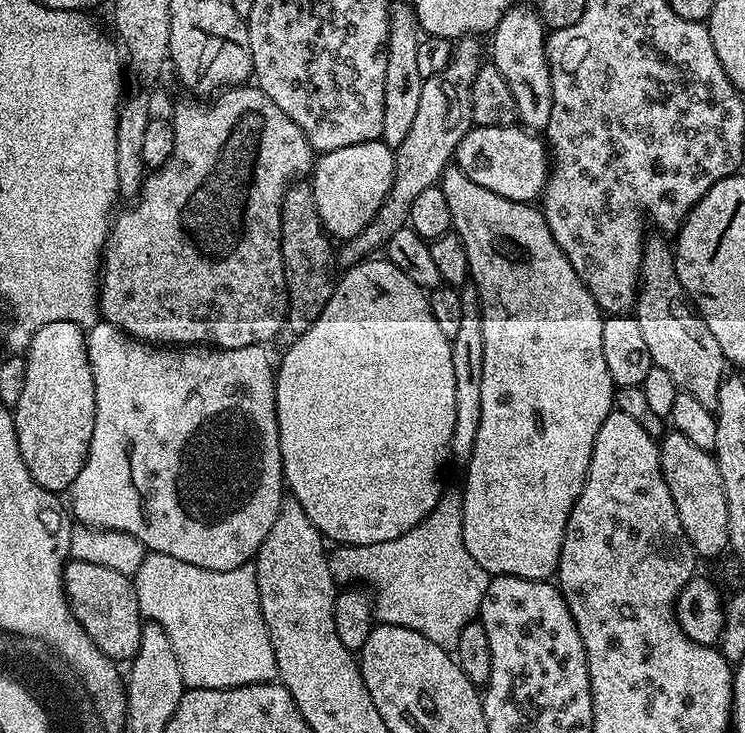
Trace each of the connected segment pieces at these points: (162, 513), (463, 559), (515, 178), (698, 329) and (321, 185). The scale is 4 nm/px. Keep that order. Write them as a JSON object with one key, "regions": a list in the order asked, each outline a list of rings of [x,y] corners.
{"regions":[[[[93,323],[86,332],[86,354],[90,358],[90,370],[94,374],[94,434],[90,438],[86,462],[78,478],[74,478],[70,489],[71,515],[81,525],[89,528],[130,534],[138,538],[138,542],[142,542],[148,552],[170,554],[170,558],[178,558],[178,562],[186,562],[190,566],[225,572],[249,563],[262,546],[266,534],[270,534],[270,526],[274,526],[274,518],[278,516],[280,504],[286,498],[286,481],[276,421],[274,360],[268,357],[268,350],[262,344],[237,348],[157,346],[137,340],[113,324]]],[[[457,489],[450,492],[446,490],[441,493],[440,500],[431,515],[414,530],[387,542],[333,547],[334,550],[328,552],[330,574],[336,579],[337,585],[352,586],[359,582],[371,589],[374,593],[374,616],[379,623],[418,630],[436,645],[455,647],[462,630],[479,613],[490,579],[488,572],[470,557],[465,540],[462,538],[462,504],[463,495]]],[[[473,126],[456,146],[455,167],[464,171],[470,182],[502,194],[519,204],[535,201],[543,193],[550,171],[550,152],[535,131],[523,126]]],[[[649,235],[645,239],[644,253],[640,259],[640,282],[634,305],[636,321],[642,330],[646,346],[650,350],[653,365],[666,370],[666,374],[670,374],[670,378],[674,378],[674,386],[679,391],[690,394],[690,398],[702,402],[702,406],[715,410],[718,406],[720,384],[726,379],[726,371],[724,372],[726,361],[722,354],[722,346],[718,346],[718,338],[714,338],[714,334],[710,334],[710,326],[706,326],[706,322],[700,317],[700,313],[692,307],[692,301],[684,293],[682,282],[678,282],[676,257],[669,241],[667,244],[664,241],[667,239],[663,235],[655,235]]],[[[360,138],[355,142],[344,142],[334,150],[319,153],[315,157],[310,173],[314,206],[318,206],[318,218],[329,237],[340,242],[349,240],[358,235],[371,222],[384,199],[390,194],[395,169],[395,151],[379,138]]]]}

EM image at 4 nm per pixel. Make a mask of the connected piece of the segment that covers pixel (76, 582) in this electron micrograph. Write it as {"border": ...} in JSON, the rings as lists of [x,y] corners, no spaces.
{"border":[[[69,559],[64,566],[64,594],[68,597],[74,618],[82,626],[82,630],[86,630],[94,646],[102,650],[102,654],[117,662],[132,660],[138,609],[136,590],[129,577],[118,574],[118,570],[110,570],[107,566],[93,566],[91,562]]]}

